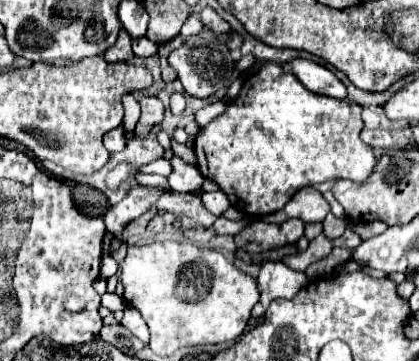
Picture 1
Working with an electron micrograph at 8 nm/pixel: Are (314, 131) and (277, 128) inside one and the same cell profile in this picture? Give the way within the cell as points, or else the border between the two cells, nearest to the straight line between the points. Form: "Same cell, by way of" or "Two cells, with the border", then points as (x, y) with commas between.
Same cell, by way of (308, 138), (293, 128)

